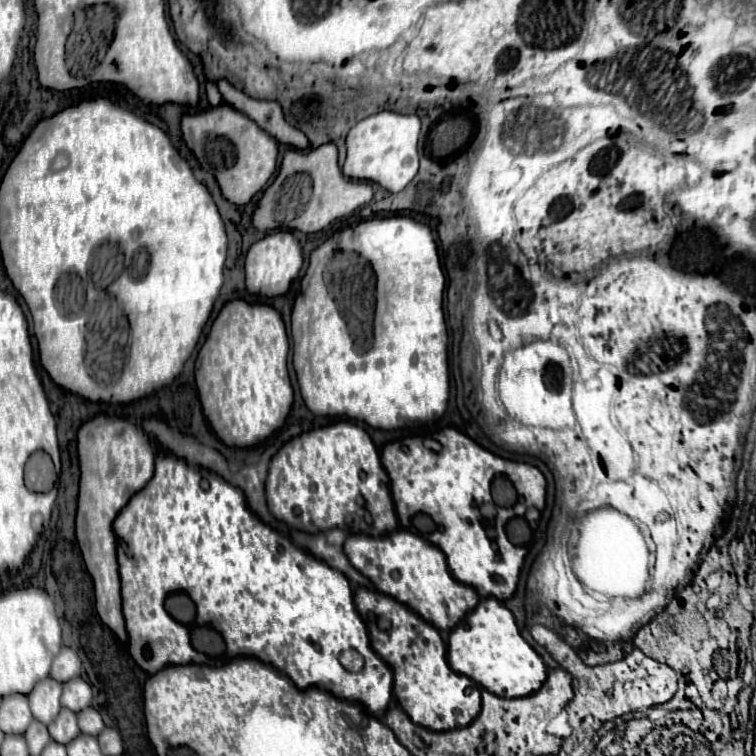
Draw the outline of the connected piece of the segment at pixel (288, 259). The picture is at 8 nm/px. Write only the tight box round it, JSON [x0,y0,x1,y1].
[246,231,302,297]

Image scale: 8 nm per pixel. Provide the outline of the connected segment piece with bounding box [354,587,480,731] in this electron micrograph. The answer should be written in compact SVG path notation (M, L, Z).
M356 587L354 605L370 631L370 645L390 665L394 695L414 723L432 731L466 727L480 707L480 687L466 675L456 673L446 659L446 645L440 631L400 601L366 587Z

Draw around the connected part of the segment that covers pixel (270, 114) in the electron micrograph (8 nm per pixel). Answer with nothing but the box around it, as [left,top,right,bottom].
[218,79,308,149]

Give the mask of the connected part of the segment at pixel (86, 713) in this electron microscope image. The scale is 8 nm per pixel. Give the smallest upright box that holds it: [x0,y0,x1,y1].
[78,707,104,735]

